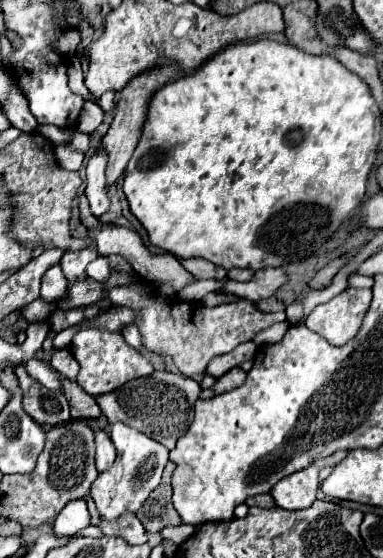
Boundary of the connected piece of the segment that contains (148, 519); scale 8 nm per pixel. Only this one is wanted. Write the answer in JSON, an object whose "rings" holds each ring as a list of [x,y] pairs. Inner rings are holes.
{"rings":[[[169,462],[163,472],[163,480],[159,488],[153,490],[151,498],[137,510],[137,518],[145,526],[147,532],[161,532],[165,526],[179,526],[181,518],[175,512],[171,504],[171,476],[173,476],[175,464]]]}

